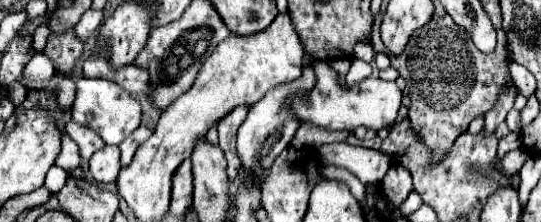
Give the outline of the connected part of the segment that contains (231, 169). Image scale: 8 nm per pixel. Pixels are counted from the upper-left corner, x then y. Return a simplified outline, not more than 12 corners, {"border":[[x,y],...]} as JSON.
{"border":[[238,106],[218,124],[228,178],[240,170],[236,132],[248,108]]}

